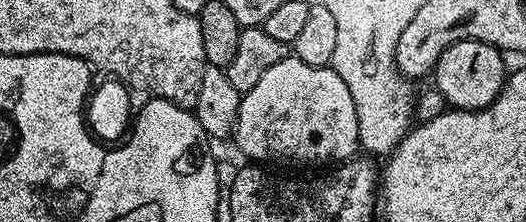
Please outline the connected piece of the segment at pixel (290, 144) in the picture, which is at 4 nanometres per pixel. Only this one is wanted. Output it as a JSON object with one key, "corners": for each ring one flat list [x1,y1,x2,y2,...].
{"corners":[[296,57,271,65,255,89,242,94,232,138,249,161,290,159,293,163,325,164,354,158,361,142,355,101,351,101,343,77,332,66,312,67]]}

